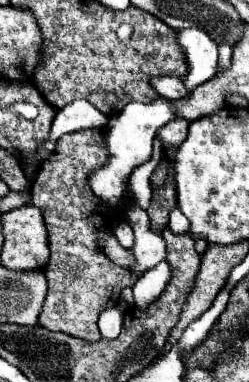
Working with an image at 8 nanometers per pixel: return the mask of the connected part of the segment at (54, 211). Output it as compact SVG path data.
M102 130L64 134L56 144L56 152L40 164L30 192L30 202L42 210L50 236L50 260L44 268L48 278L48 296L40 312L40 326L88 342L100 340L96 326L100 312L114 308L120 300L122 288L134 286L138 280L130 270L112 264L98 244L100 228L110 228L114 224L114 212L110 212L110 208L90 192L88 176L106 160L108 152L104 148Z

